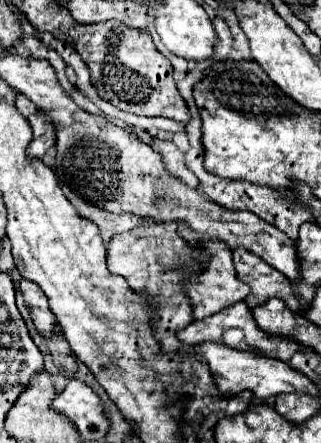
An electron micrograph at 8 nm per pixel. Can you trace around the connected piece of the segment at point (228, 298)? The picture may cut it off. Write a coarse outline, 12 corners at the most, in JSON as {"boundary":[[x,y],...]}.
{"boundary":[[205,241],[205,271],[187,281],[193,317],[213,315],[251,293],[231,249]]}

